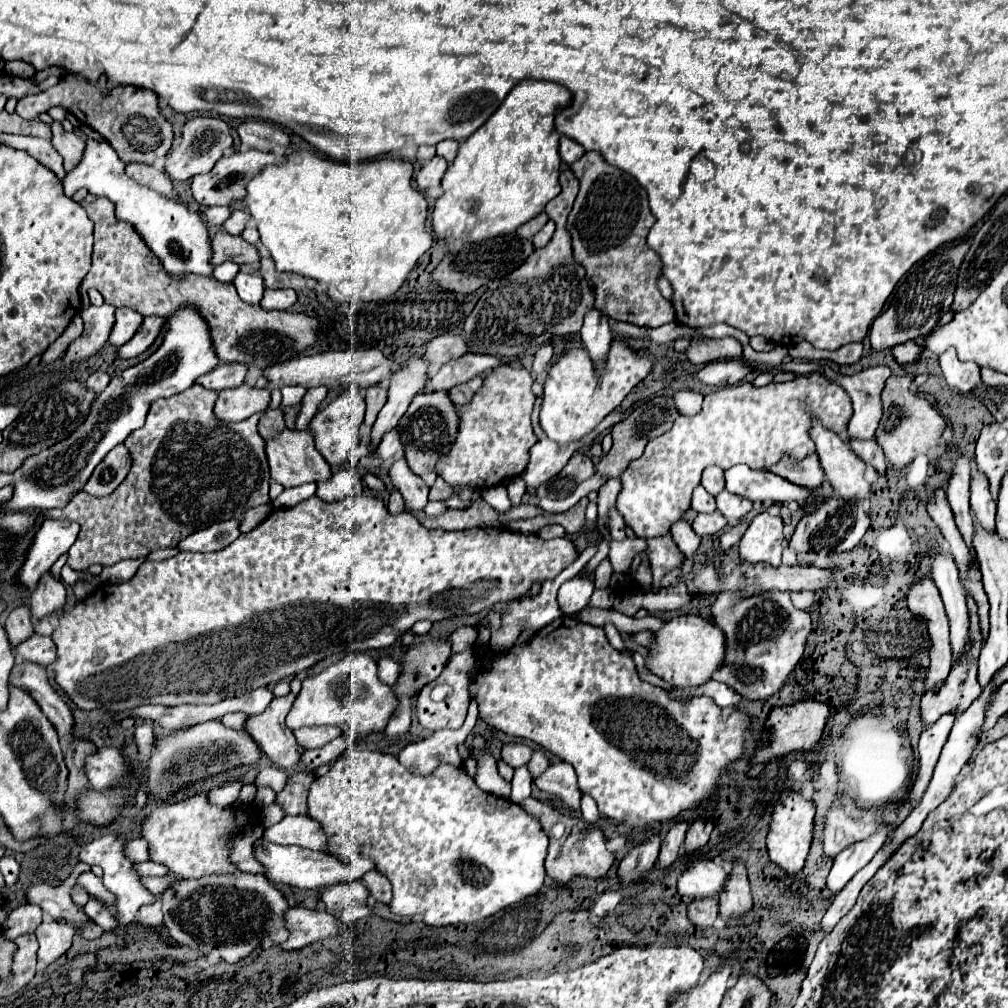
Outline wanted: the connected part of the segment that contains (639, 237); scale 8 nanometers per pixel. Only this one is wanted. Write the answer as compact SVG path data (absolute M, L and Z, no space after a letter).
M585 152L581 160L571 164L571 170L581 182L579 196L575 200L575 206L567 220L567 230L573 238L573 254L579 264L587 270L587 280L593 284L595 290L595 306L601 308L607 316L611 316L617 322L629 322L645 328L657 328L675 318L675 312L671 304L661 296L657 288L657 280L663 274L661 258L655 250L647 246L647 232L655 224L655 218L649 210L647 192L645 188L627 172L611 166L605 162L601 152Z

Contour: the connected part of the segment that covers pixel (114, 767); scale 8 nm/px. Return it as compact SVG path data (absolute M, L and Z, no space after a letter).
M103 746L91 756L87 756L83 768L89 784L97 790L105 790L117 784L123 778L123 774L127 774L127 764L121 752L111 746Z

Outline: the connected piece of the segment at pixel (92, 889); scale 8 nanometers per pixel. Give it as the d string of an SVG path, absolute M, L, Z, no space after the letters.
M91 872L81 874L79 880L77 880L77 884L83 886L91 896L101 896L107 904L113 904L113 896L109 896L109 894L105 892L105 886L103 886L101 878L97 878L95 874L91 874Z

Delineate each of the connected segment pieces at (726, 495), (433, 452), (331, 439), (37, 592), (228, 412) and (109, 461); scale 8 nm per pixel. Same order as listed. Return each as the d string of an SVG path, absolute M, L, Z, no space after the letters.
M727 490L719 492L719 494L715 496L715 500L717 500L717 510L719 510L731 524L743 520L743 518L751 512L751 508L753 508L753 502L751 502L751 500L747 500L747 498L743 498L743 496L735 496L735 494L727 492Z
M419 392L405 416L399 422L399 432L405 444L405 458L409 462L409 468L423 478L427 486L433 486L437 474L433 472L437 460L449 452L449 444L453 444L453 436L457 436L457 412L453 402L449 400L447 392Z
M345 388L335 400L331 400L323 410L319 410L313 416L313 420L309 422L309 430L315 438L315 446L331 466L343 464L347 460L349 452L357 446L363 416L365 416L365 398L363 398L361 390L359 388Z
M45 572L31 592L31 614L35 620L61 610L65 604L65 586L51 572Z
M241 384L237 388L221 390L215 402L215 416L225 422L241 422L253 412L263 412L269 408L271 388L255 388Z
M119 444L95 468L93 476L87 480L83 490L91 496L109 496L125 480L129 468L131 468L129 452L123 448L123 444Z

